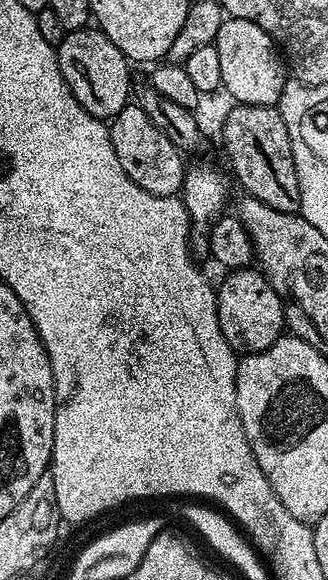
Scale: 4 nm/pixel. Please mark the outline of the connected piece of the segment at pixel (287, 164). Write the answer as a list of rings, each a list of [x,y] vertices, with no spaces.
[[[232,106],[223,123],[223,143],[227,146],[227,159],[235,179],[246,194],[278,211],[298,212],[299,182],[289,141],[289,129],[281,117],[278,106]]]

